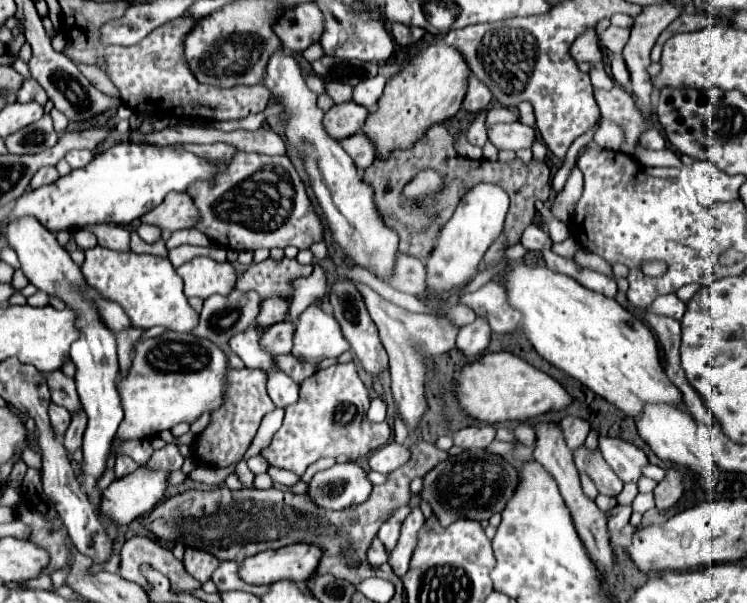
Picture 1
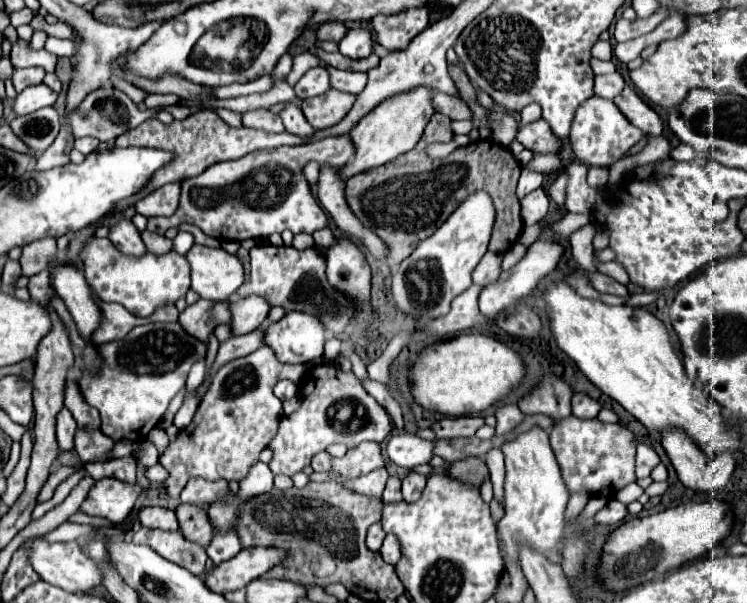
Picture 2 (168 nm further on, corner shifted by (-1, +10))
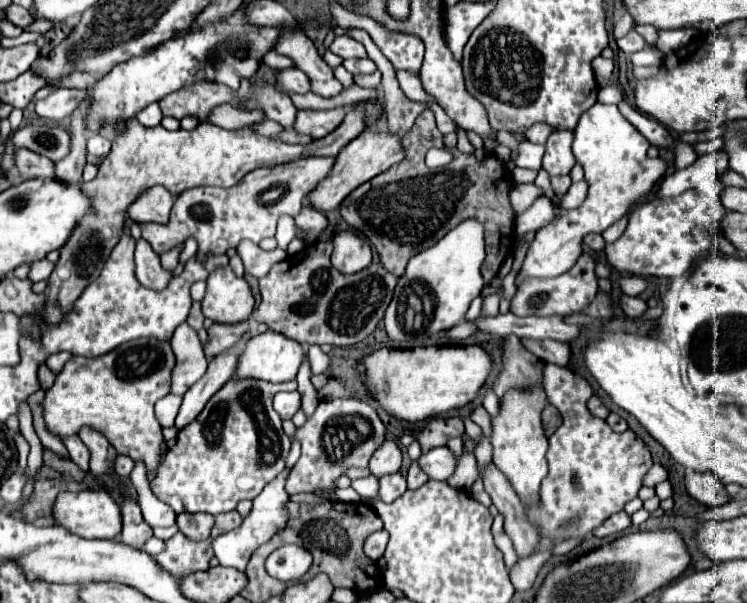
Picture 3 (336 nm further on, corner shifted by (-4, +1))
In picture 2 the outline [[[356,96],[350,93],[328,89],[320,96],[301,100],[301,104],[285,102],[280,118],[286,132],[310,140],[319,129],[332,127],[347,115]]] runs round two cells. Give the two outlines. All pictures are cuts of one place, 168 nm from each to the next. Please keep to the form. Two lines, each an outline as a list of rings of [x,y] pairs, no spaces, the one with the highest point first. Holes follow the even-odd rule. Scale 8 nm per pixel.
[[[328,89],[320,96],[301,100],[299,107],[313,129],[326,129],[340,122],[347,115],[356,96],[350,93]]]
[[[285,102],[284,109],[280,111],[280,118],[286,132],[305,137],[307,140],[310,140],[316,132],[316,129],[306,121],[298,103]]]

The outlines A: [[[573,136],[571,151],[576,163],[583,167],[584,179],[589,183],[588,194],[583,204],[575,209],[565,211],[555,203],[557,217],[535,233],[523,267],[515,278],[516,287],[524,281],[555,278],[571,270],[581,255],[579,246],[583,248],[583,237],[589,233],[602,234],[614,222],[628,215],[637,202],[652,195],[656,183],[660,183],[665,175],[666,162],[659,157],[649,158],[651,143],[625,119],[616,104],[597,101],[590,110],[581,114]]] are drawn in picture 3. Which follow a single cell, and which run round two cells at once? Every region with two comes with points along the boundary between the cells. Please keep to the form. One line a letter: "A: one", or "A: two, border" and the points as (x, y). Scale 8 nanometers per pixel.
A: one

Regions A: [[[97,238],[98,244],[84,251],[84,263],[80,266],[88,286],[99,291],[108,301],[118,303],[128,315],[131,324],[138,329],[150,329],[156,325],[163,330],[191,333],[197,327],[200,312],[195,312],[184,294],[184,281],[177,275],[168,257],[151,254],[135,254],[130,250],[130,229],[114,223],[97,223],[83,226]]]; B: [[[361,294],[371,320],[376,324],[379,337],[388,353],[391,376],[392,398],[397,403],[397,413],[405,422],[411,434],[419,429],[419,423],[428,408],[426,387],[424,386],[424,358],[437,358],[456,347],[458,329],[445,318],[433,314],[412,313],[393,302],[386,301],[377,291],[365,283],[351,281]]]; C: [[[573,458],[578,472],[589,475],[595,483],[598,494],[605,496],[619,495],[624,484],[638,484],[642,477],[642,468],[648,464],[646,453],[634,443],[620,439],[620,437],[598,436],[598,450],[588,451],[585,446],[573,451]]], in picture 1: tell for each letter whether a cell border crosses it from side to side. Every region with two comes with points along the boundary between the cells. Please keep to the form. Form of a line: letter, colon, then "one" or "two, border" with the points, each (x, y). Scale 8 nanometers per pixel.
A: two, border (97, 244), (114, 250), (129, 250)
B: one
C: two, border (598, 449), (602, 459), (623, 484)

